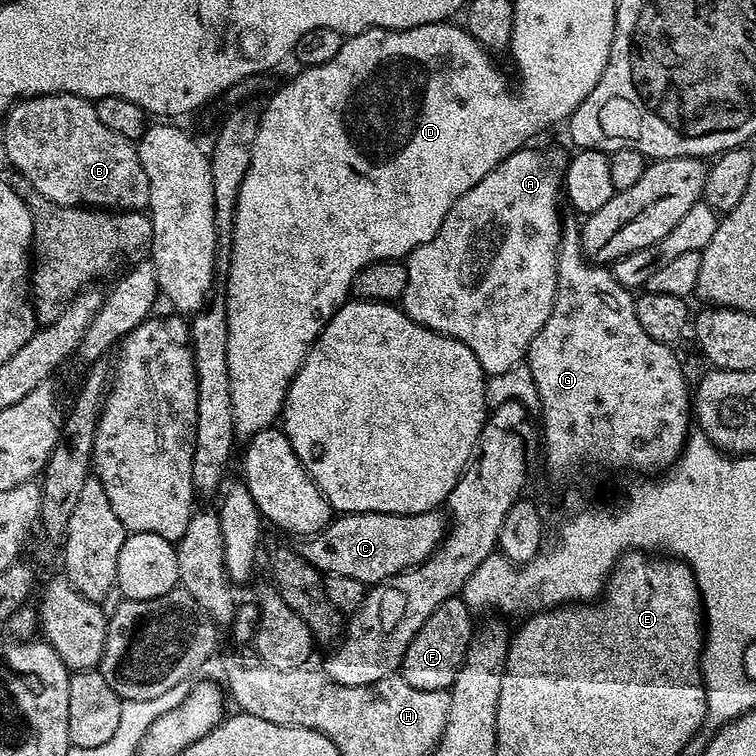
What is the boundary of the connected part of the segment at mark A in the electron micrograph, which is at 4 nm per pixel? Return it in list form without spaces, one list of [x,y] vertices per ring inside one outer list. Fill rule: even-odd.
[[[525,146],[519,148],[514,154],[510,154],[510,158],[506,158],[498,166],[494,166],[494,170],[490,170],[490,174],[486,174],[486,178],[482,178],[482,182],[470,186],[470,190],[466,190],[466,194],[462,194],[462,198],[458,198],[458,202],[454,202],[450,214],[446,214],[438,234],[434,234],[434,238],[430,238],[430,242],[426,242],[408,253],[406,257],[408,281],[402,297],[404,313],[415,324],[421,324],[438,334],[454,338],[458,342],[462,342],[462,346],[470,346],[470,350],[478,358],[482,370],[489,377],[504,376],[506,370],[521,367],[530,350],[530,342],[534,342],[534,334],[538,334],[538,330],[542,330],[542,326],[546,326],[546,318],[550,318],[550,310],[554,306],[556,251],[560,245],[560,225],[562,223],[562,215],[560,216],[556,210],[556,203],[559,200],[562,200],[561,177],[548,165],[548,160],[542,153],[535,152],[532,146]]]

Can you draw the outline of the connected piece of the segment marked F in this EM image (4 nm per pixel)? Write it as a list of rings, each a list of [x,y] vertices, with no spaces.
[[[451,596],[430,618],[426,618],[426,626],[414,634],[410,646],[400,663],[399,675],[404,677],[414,690],[448,690],[466,658],[466,650],[472,641],[474,631],[474,613],[460,596]]]

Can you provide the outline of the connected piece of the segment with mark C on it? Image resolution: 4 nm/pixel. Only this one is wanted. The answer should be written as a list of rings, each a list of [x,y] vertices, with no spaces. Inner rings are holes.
[[[439,511],[412,515],[351,512],[335,517],[323,531],[301,539],[296,549],[323,575],[355,578],[371,586],[421,564],[444,539],[447,525]]]

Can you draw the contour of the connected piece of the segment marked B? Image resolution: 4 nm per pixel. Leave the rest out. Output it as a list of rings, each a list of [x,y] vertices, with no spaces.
[[[55,92],[49,96],[30,96],[23,100],[17,100],[8,110],[8,115],[3,117],[4,124],[4,152],[8,155],[8,160],[28,179],[28,188],[31,191],[42,194],[50,202],[55,204],[65,204],[67,208],[77,206],[91,206],[93,208],[103,208],[105,210],[123,210],[125,212],[138,212],[147,209],[150,202],[150,182],[146,178],[146,170],[142,170],[142,162],[137,145],[131,140],[122,138],[122,134],[117,134],[115,130],[110,130],[110,126],[104,125],[98,118],[95,103],[84,99],[83,96],[75,96],[69,92]]]

